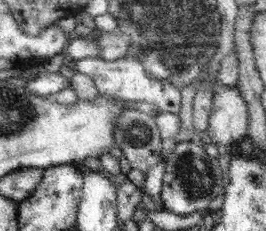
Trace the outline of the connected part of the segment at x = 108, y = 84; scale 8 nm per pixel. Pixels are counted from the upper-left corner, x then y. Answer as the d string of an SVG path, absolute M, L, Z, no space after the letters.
M135 57L133 59L117 59L117 61L105 61L103 58L85 60L66 58L65 64L73 68L75 73L90 75L99 94L121 98L125 101L147 101L147 103L157 105L161 112L178 114L181 111L181 88L172 83L165 83L162 79L149 74Z

